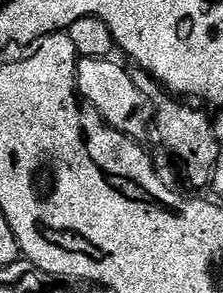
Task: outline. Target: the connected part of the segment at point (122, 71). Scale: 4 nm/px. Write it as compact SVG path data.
M112 57L80 59L76 65L76 87L80 91L80 98L93 107L114 130L129 135L131 139L143 140L143 135L147 136L152 126L152 102L141 93L138 85L134 85L132 71L114 60Z

